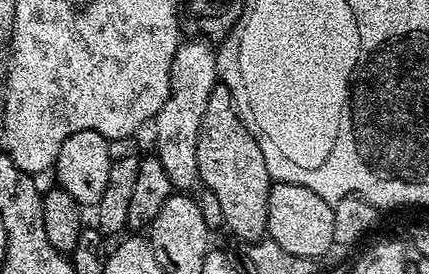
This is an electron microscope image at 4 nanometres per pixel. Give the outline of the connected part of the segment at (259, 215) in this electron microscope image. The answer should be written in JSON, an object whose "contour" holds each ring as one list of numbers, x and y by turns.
{"contour":[[217,84,210,92,210,100,206,100,206,113,198,132,198,172,203,189,218,196,226,230,244,244,261,241,268,232,268,201,273,181,258,140,240,119,230,88,222,84]]}

